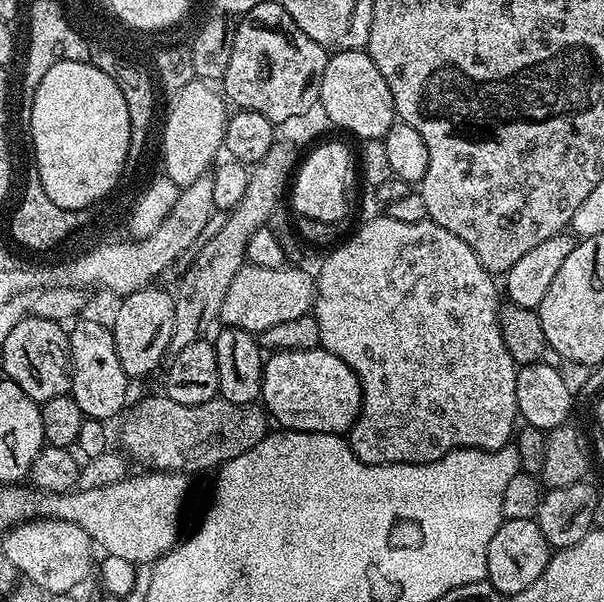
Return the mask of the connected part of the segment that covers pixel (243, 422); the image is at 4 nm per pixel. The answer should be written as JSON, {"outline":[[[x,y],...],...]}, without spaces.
{"outline":[[[157,393],[130,411],[123,416],[120,443],[125,448],[120,447],[133,460],[136,458],[138,462],[145,463],[148,469],[211,472],[234,457],[242,457],[246,449],[254,449],[254,445],[270,433],[270,419],[263,406],[256,403],[238,405],[219,397],[202,405],[178,405],[178,401]]]}

